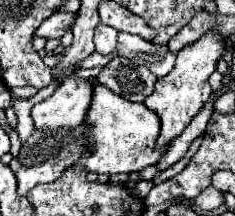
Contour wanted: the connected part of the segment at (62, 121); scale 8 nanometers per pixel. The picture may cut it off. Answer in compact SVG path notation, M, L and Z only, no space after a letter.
M74 76L66 78L50 98L38 102L32 108L32 120L36 130L70 130L80 126L84 122L84 112L88 112L90 98L92 86L86 80L76 80Z

